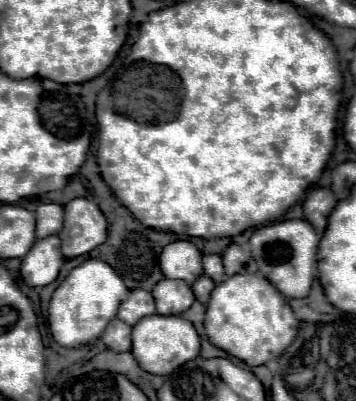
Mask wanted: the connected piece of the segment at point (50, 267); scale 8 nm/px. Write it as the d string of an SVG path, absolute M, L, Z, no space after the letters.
M48 236L36 240L30 252L22 258L20 274L28 286L46 286L52 284L62 268L64 256L60 252L60 238Z

